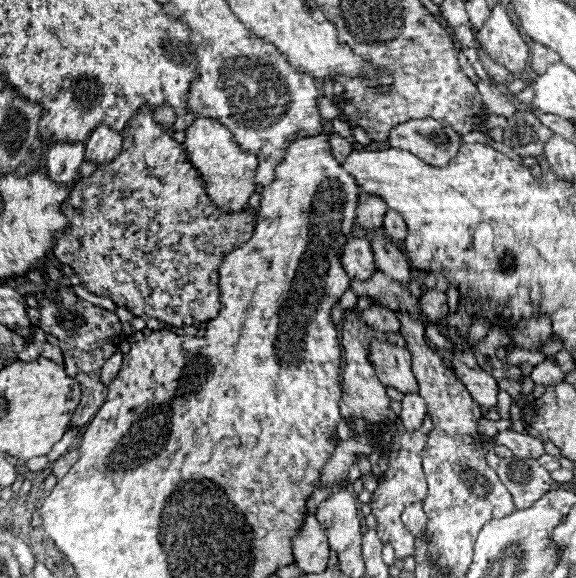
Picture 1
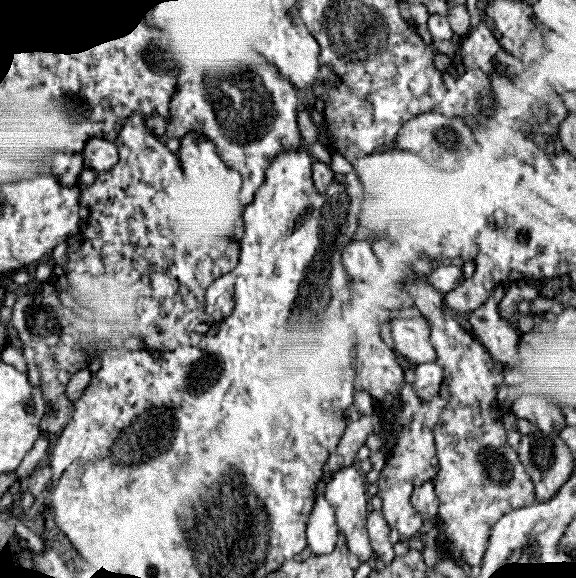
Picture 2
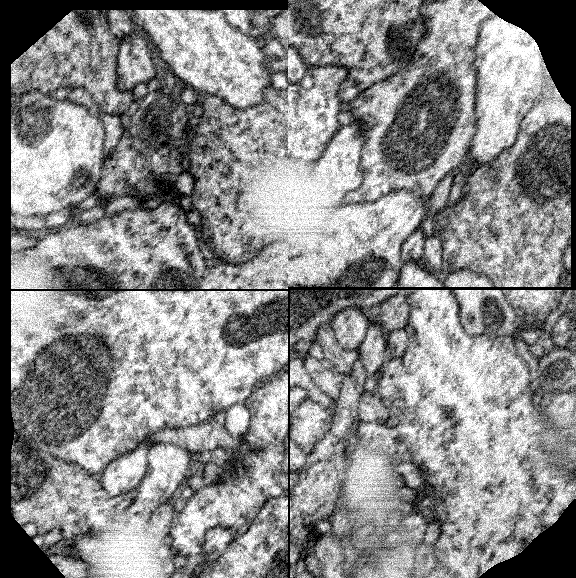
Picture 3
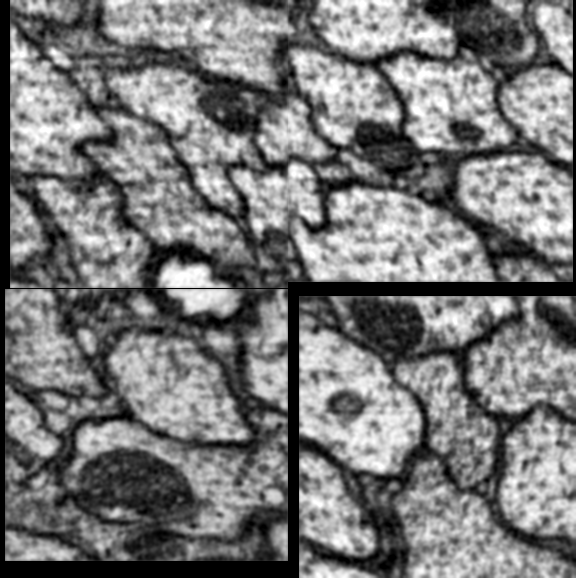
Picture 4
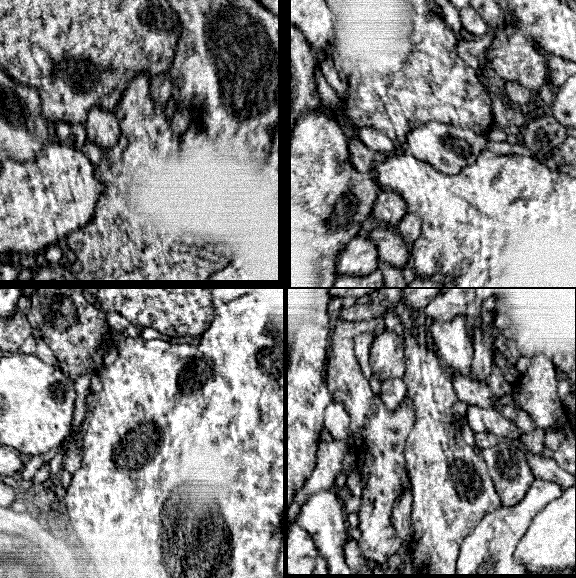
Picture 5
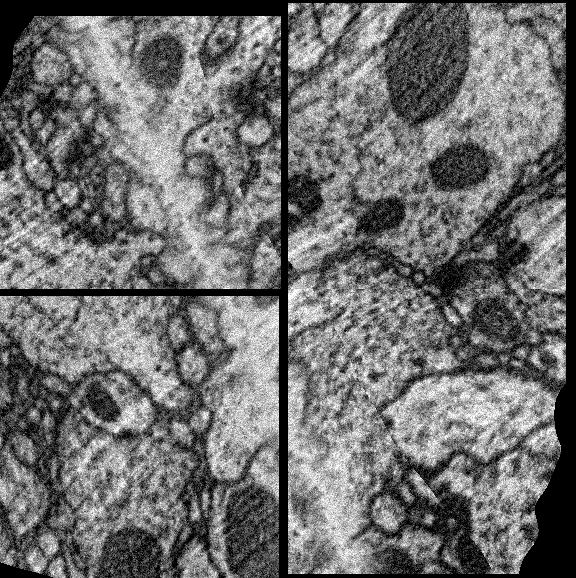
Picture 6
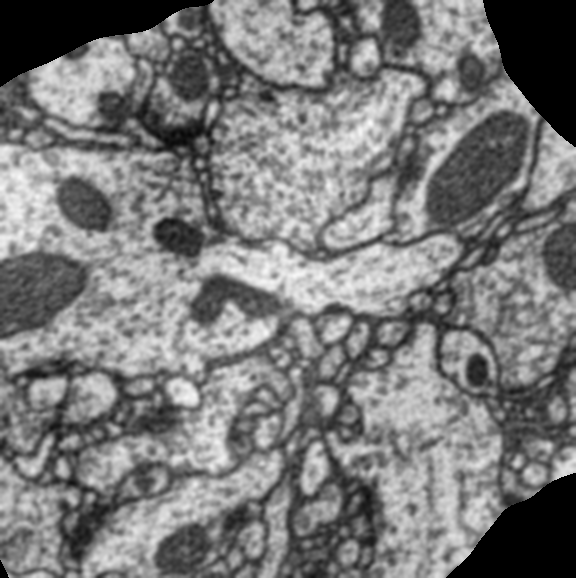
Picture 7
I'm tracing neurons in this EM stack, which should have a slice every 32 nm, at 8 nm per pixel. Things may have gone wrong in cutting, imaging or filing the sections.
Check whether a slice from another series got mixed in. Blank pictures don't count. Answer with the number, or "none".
4

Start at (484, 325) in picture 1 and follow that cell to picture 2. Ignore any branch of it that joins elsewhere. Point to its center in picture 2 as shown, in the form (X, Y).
(502, 341)

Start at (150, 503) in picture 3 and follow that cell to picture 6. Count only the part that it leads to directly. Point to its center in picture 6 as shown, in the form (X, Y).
(302, 51)

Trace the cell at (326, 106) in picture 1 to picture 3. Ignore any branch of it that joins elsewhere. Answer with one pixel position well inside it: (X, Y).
(438, 200)

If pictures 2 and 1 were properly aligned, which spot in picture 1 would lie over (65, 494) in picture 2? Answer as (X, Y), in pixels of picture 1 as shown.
(54, 505)

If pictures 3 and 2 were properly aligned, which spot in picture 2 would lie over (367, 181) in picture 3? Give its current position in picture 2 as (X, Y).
(243, 172)

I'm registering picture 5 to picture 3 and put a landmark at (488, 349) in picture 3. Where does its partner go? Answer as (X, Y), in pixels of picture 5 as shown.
(480, 170)

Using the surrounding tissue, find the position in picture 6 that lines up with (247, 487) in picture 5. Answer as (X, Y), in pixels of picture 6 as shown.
(357, 94)

